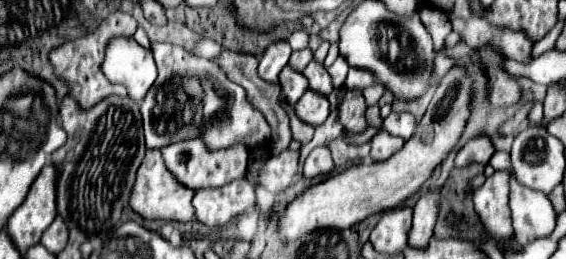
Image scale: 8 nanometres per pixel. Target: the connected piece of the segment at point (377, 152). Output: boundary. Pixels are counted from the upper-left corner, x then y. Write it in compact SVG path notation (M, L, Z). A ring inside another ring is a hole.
M381 128L373 138L371 138L371 158L373 160L387 160L391 154L399 152L403 148L403 140L399 136L391 136Z

